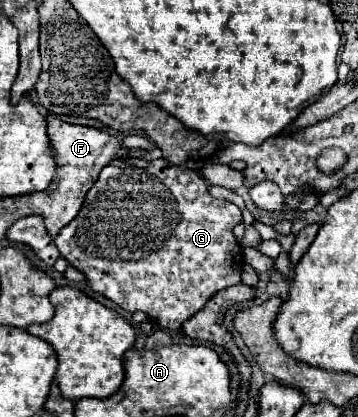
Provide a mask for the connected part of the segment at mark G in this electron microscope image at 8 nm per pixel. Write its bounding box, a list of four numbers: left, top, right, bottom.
[54,158,244,330]

